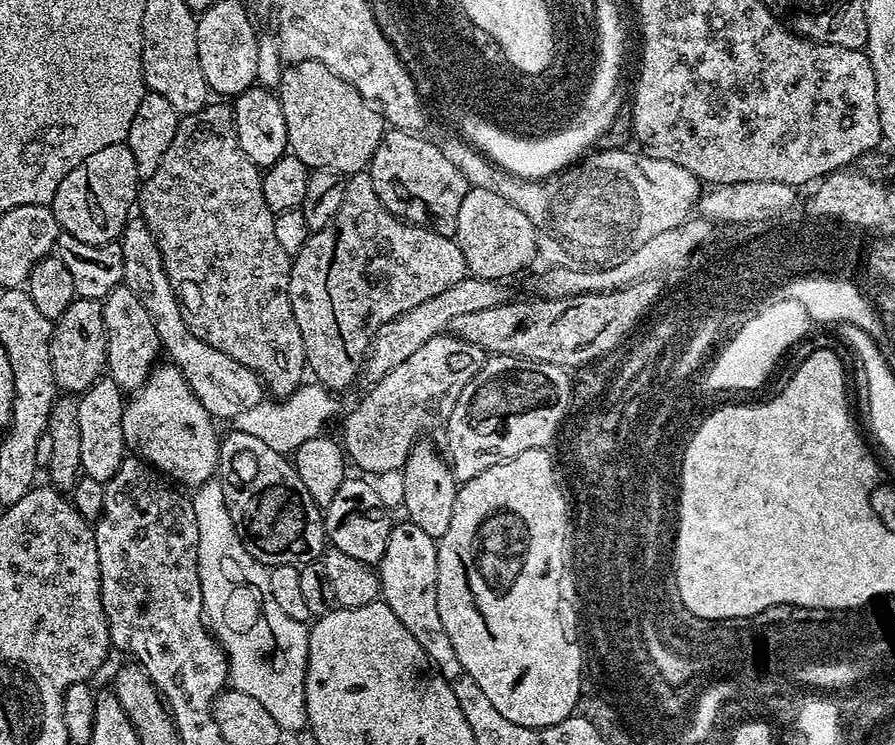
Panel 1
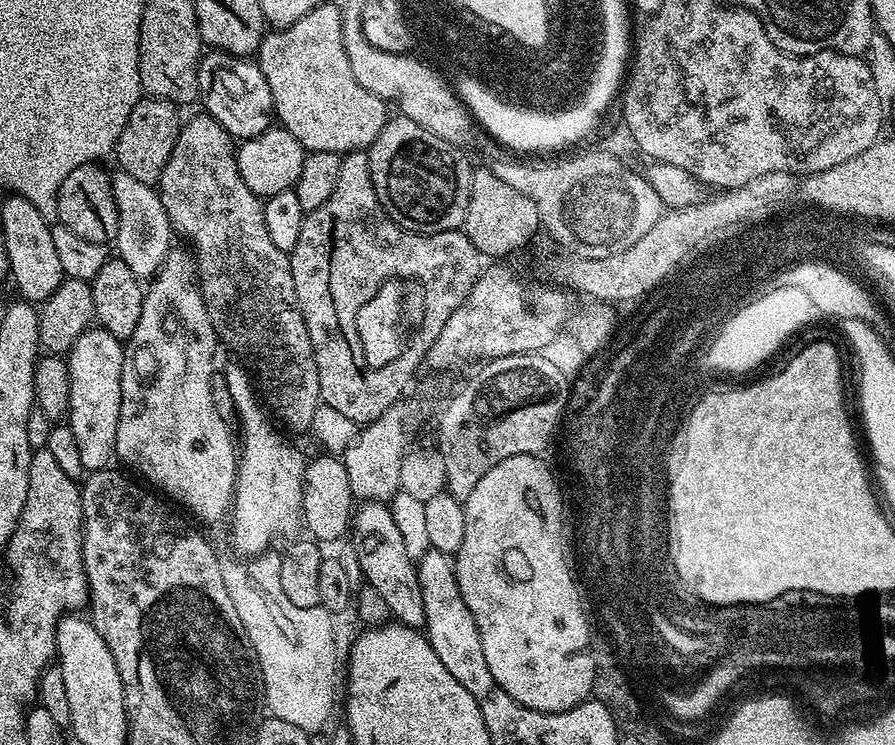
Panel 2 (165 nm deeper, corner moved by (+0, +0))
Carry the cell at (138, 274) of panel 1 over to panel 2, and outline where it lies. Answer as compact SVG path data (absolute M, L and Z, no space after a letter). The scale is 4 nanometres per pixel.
M119 168L111 171L109 180L119 210L119 230L114 241L117 257L141 278L155 277L172 249L174 229L162 206L159 191L151 184L138 181Z

